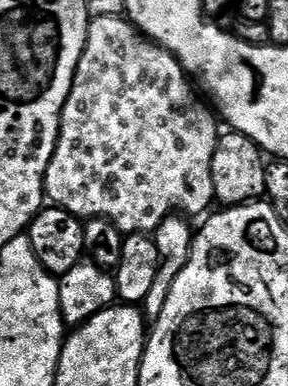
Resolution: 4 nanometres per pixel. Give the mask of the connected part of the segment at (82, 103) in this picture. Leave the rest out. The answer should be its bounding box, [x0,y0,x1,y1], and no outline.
[45,16,221,234]

